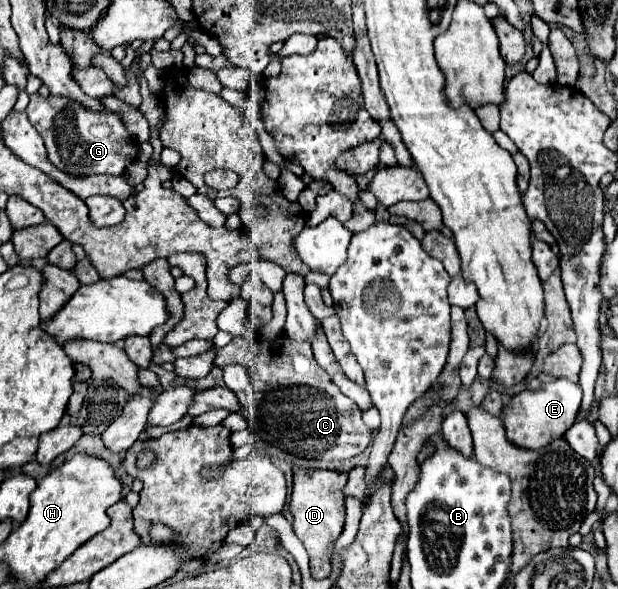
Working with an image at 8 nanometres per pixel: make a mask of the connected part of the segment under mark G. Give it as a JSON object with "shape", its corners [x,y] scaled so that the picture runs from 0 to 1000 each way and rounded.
{"shape":[[[65,158],[49,161],[42,195],[55,219],[68,229],[78,270],[94,270],[94,284],[113,284],[113,297],[197,297],[204,284],[223,267],[223,246],[207,229],[194,199],[168,188],[146,192],[126,175],[117,175],[104,165],[68,165]]]}

